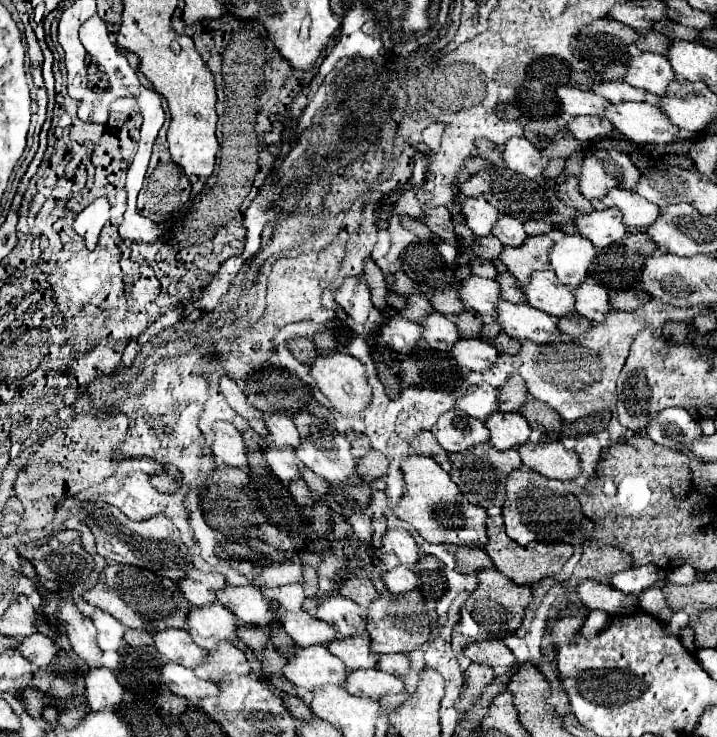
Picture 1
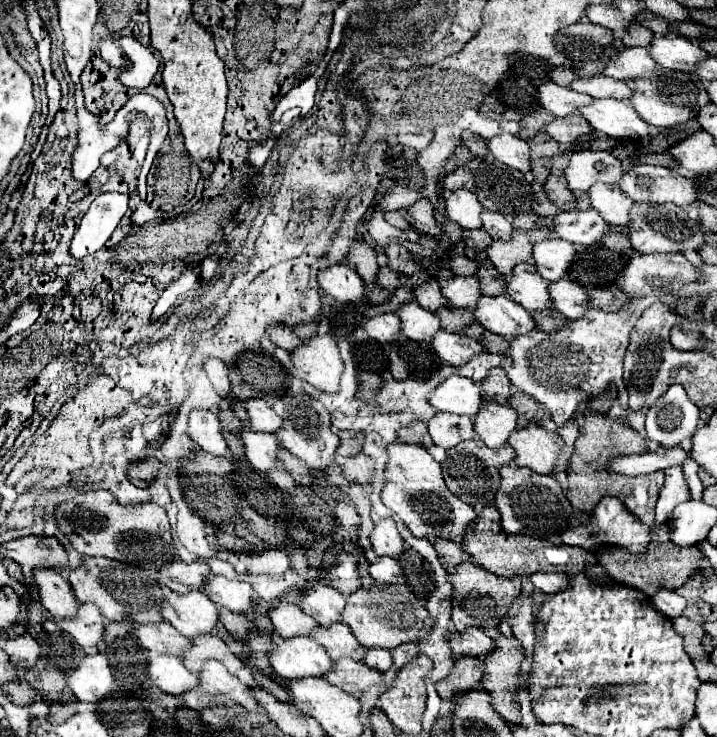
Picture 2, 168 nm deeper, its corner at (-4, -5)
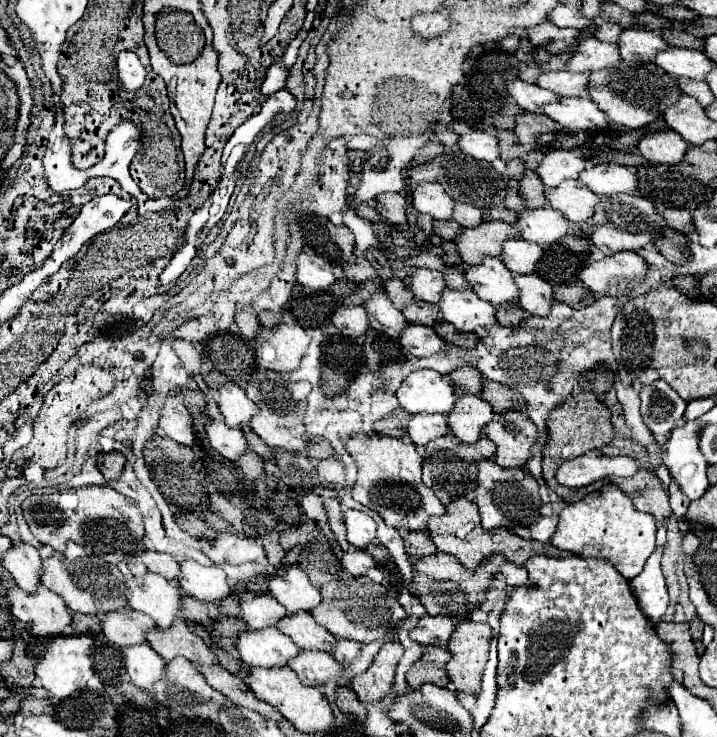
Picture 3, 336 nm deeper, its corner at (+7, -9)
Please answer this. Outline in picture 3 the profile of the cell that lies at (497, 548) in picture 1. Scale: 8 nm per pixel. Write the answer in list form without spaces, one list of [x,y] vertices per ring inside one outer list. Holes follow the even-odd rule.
[[[451,501],[447,503],[447,513],[439,519],[431,519],[429,521],[429,535],[435,543],[435,547],[443,553],[449,553],[453,557],[457,557],[465,567],[469,569],[477,569],[481,563],[485,563],[485,559],[493,557],[493,555],[505,555],[505,559],[517,567],[525,567],[525,563],[537,555],[545,555],[545,557],[555,557],[555,559],[565,559],[565,557],[573,557],[569,551],[561,551],[555,549],[549,543],[531,543],[527,539],[521,539],[517,535],[513,535],[511,531],[505,531],[503,527],[493,529],[493,531],[485,531],[481,527],[481,517],[479,517],[479,509],[475,503],[471,501]]]

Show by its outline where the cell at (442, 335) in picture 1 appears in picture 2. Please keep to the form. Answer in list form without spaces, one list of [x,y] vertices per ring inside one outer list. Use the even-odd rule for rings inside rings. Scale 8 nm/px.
[[[410,299],[410,303],[404,303],[396,315],[400,317],[402,333],[412,341],[430,343],[432,335],[440,329],[440,319],[432,311],[426,311],[414,303],[414,299]]]

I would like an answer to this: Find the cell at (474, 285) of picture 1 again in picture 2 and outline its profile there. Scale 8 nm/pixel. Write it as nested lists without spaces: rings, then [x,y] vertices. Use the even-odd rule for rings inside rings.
[[[454,275],[448,281],[442,283],[442,295],[448,299],[450,305],[462,307],[462,309],[472,309],[476,307],[476,299],[480,297],[480,287],[476,277],[464,277],[464,275]]]

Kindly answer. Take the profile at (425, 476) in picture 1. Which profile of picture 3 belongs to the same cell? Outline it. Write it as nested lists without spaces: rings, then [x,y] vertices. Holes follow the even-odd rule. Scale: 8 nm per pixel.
[[[355,435],[347,441],[347,451],[359,465],[359,477],[353,485],[353,499],[377,511],[387,527],[401,531],[427,531],[431,517],[445,515],[439,497],[421,481],[421,455],[411,441],[385,435]]]

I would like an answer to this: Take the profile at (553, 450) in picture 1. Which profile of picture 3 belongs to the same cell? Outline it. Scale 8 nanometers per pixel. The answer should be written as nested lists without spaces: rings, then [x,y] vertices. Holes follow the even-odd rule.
[[[519,411],[495,415],[485,427],[485,435],[497,445],[495,461],[501,467],[525,467],[533,457],[531,447],[537,441],[537,427]]]

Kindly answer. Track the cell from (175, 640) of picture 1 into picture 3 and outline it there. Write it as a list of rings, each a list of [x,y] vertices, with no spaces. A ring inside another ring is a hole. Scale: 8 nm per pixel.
[[[123,609],[123,611],[113,611],[113,613],[103,615],[101,627],[103,627],[103,635],[111,643],[121,645],[121,647],[131,647],[131,645],[143,643],[145,635],[157,629],[157,623],[153,623],[149,615]]]

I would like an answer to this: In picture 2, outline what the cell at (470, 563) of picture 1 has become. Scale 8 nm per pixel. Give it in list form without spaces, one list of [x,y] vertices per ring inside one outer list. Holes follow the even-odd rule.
[[[430,539],[430,543],[434,545],[444,569],[450,569],[450,567],[456,567],[458,563],[464,563],[464,561],[472,561],[472,557],[468,557],[468,553],[464,553],[462,549],[462,543],[458,541],[446,541],[446,539]]]

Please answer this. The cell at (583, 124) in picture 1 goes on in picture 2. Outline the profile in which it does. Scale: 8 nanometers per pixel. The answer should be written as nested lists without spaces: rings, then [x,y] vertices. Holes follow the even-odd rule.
[[[572,113],[568,117],[552,119],[548,125],[544,125],[544,133],[548,133],[558,143],[570,145],[580,135],[590,133],[590,127],[588,127],[588,123],[584,123],[584,119],[580,119],[580,115]]]

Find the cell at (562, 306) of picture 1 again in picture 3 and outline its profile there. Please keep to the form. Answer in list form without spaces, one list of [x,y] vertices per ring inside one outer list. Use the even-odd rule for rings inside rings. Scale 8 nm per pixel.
[[[485,257],[477,267],[465,267],[465,277],[475,293],[495,307],[517,301],[513,273],[497,257]]]

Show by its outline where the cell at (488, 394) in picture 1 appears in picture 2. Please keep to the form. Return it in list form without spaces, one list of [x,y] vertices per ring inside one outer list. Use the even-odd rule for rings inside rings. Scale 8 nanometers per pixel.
[[[448,375],[432,393],[428,393],[426,399],[436,411],[448,411],[468,417],[476,415],[476,409],[480,409],[482,403],[478,383],[460,375]]]

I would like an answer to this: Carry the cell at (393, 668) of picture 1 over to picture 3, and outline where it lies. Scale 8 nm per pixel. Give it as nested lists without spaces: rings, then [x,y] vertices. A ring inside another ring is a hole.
[[[339,639],[337,645],[333,647],[333,657],[339,661],[339,663],[347,663],[347,661],[353,661],[361,655],[361,649],[359,649],[359,643],[355,641],[347,641],[347,639]]]

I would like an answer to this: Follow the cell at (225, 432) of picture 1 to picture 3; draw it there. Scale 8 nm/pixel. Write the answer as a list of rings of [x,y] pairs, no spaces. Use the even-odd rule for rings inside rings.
[[[171,397],[163,405],[163,419],[161,429],[165,435],[181,445],[195,445],[195,431],[193,431],[195,417],[189,413],[189,409],[177,401],[177,397]]]

